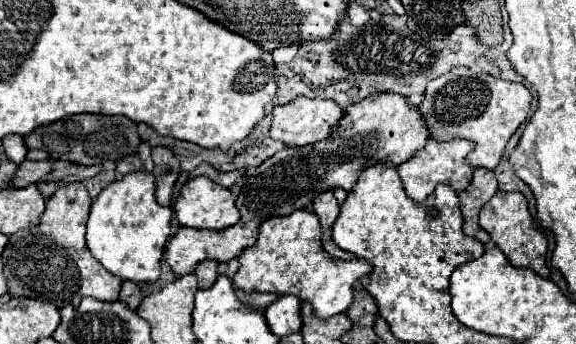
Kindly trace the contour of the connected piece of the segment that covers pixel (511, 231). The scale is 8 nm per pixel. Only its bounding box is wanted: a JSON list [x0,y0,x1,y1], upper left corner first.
[479,191,549,277]

